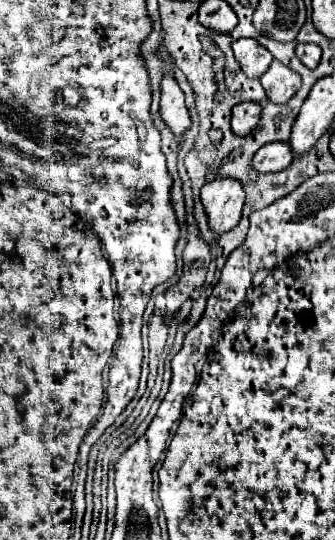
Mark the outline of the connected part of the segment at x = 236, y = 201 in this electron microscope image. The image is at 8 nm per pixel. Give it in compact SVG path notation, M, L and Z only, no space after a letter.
M223 176L207 182L201 188L201 202L209 216L211 230L223 234L239 224L245 192L239 180Z

